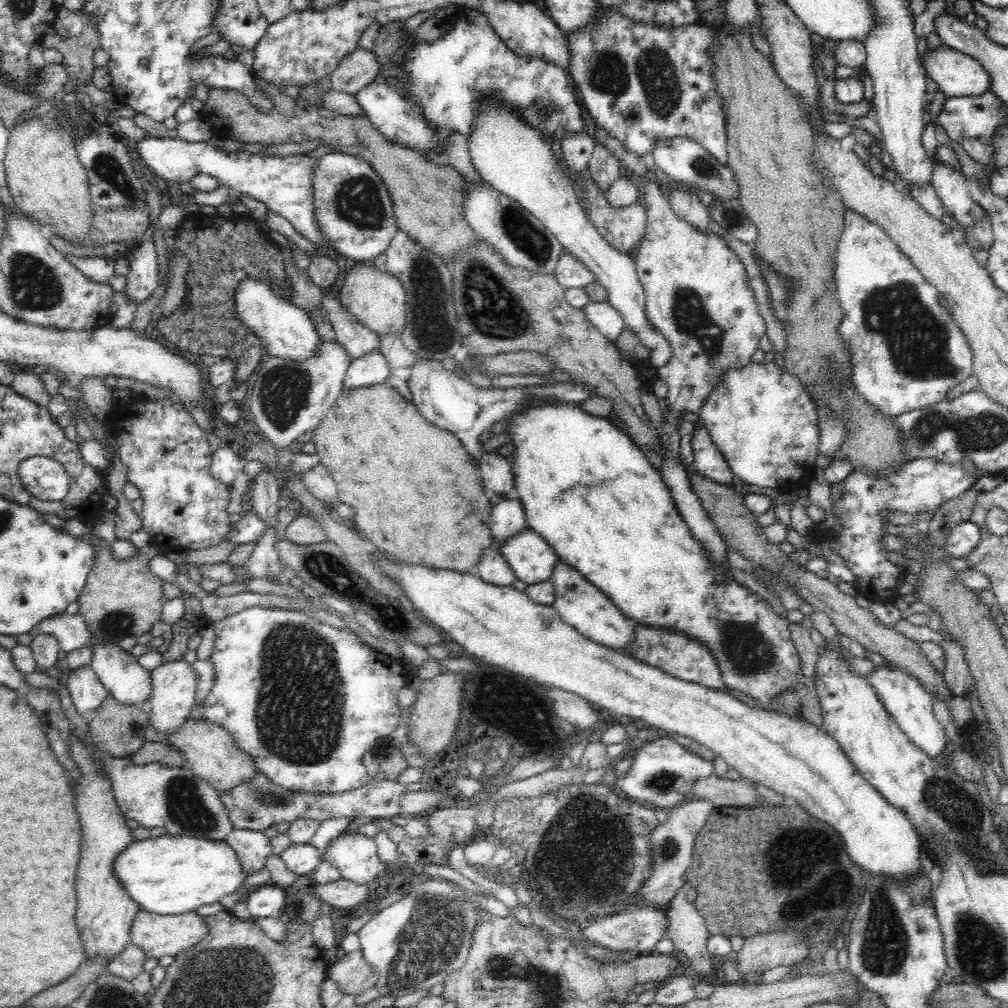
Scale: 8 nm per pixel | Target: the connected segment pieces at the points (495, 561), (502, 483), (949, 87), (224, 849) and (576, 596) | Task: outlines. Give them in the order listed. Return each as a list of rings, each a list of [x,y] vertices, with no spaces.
[[[494,546],[482,555],[477,566],[480,579],[486,583],[512,587],[518,580],[502,553]]]
[[[488,450],[482,455],[478,467],[485,488],[496,494],[514,494],[515,476],[510,458],[497,450]]]
[[[950,47],[927,52],[923,68],[949,98],[982,96],[991,90],[991,76],[983,64]]]
[[[164,834],[159,837],[148,837],[140,841],[132,841],[123,852],[112,860],[112,873],[128,893],[130,899],[140,907],[140,910],[162,916],[172,916],[195,912],[199,906],[218,902],[222,896],[236,892],[246,874],[236,858],[236,853],[226,841],[192,838],[189,836],[173,837]]]
[[[560,560],[554,567],[550,581],[556,592],[556,602],[554,602],[553,608],[565,624],[574,628],[580,635],[591,640],[592,643],[615,652],[621,652],[624,656],[634,659],[632,653],[630,653],[630,646],[634,644],[636,626],[626,619],[615,604],[598,588],[585,580],[584,576],[575,568],[564,564]]]

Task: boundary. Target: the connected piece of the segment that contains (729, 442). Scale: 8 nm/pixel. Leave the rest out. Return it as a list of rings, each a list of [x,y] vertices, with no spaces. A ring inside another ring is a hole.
[[[750,363],[747,367],[736,369],[725,374],[724,382],[718,386],[716,392],[708,397],[708,400],[704,403],[704,406],[698,413],[699,420],[708,429],[712,442],[723,452],[724,458],[727,460],[731,471],[736,476],[737,485],[754,484],[758,488],[775,488],[777,491],[788,494],[795,494],[797,489],[800,489],[810,483],[812,480],[818,478],[815,475],[813,469],[814,459],[818,456],[818,415],[816,415],[816,409],[814,409],[814,403],[810,400],[810,396],[804,390],[804,386],[799,382],[796,376],[790,374],[786,370],[780,369],[775,363]]]

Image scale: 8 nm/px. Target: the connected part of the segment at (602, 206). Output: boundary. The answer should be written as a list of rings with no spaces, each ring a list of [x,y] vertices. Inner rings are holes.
[[[584,170],[584,178],[582,178],[586,186],[587,192],[587,207],[585,213],[588,220],[598,229],[600,235],[610,244],[613,248],[616,248],[618,252],[624,255],[634,256],[640,248],[640,244],[646,236],[647,225],[647,211],[645,207],[640,204],[634,203],[629,207],[623,209],[612,209],[606,201],[606,195],[604,191],[600,191],[590,179],[587,170]]]

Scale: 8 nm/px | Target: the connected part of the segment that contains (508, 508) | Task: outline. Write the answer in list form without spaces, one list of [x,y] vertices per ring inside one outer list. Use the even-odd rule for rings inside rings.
[[[512,496],[493,506],[489,527],[494,540],[502,542],[530,529],[521,500]]]

